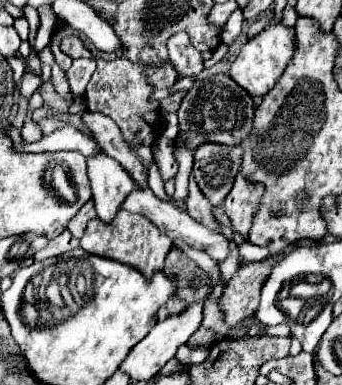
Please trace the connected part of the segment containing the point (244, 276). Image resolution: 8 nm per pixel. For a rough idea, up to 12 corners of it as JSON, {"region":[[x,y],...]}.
{"region":[[268,263],[240,267],[218,299],[228,329],[258,309]]}

